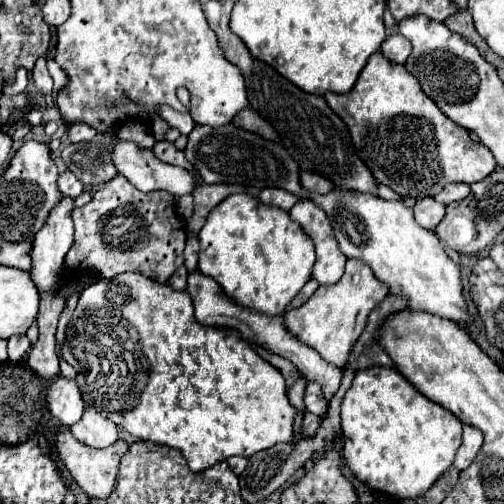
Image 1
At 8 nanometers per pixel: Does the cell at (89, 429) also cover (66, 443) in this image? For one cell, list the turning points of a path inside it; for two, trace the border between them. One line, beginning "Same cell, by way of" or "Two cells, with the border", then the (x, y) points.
Two cells, with the border (69, 427), (76, 440), (92, 448), (107, 448), (119, 439)

